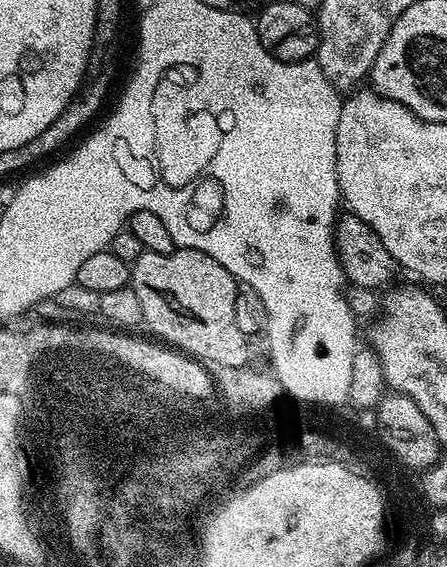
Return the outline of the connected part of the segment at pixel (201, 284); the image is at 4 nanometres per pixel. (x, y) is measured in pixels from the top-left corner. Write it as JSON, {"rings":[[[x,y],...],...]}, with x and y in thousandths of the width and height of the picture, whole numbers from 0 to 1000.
{"rings":[[[405,437],[380,448],[320,441],[293,467],[291,503],[313,529],[324,580],[336,580],[347,598],[427,631],[452,624],[508,646],[553,644],[555,594],[537,586],[526,566],[535,499],[474,451]]]}

